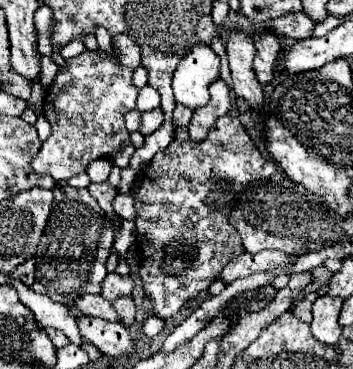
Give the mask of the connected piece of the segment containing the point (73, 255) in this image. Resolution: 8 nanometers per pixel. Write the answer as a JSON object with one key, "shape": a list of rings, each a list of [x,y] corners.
{"shape":[[[58,184],[54,188],[54,198],[56,202],[36,252],[36,282],[32,290],[46,294],[54,302],[66,304],[68,308],[76,308],[76,294],[102,292],[100,284],[108,274],[106,262],[114,242],[114,226],[88,188]]]}

